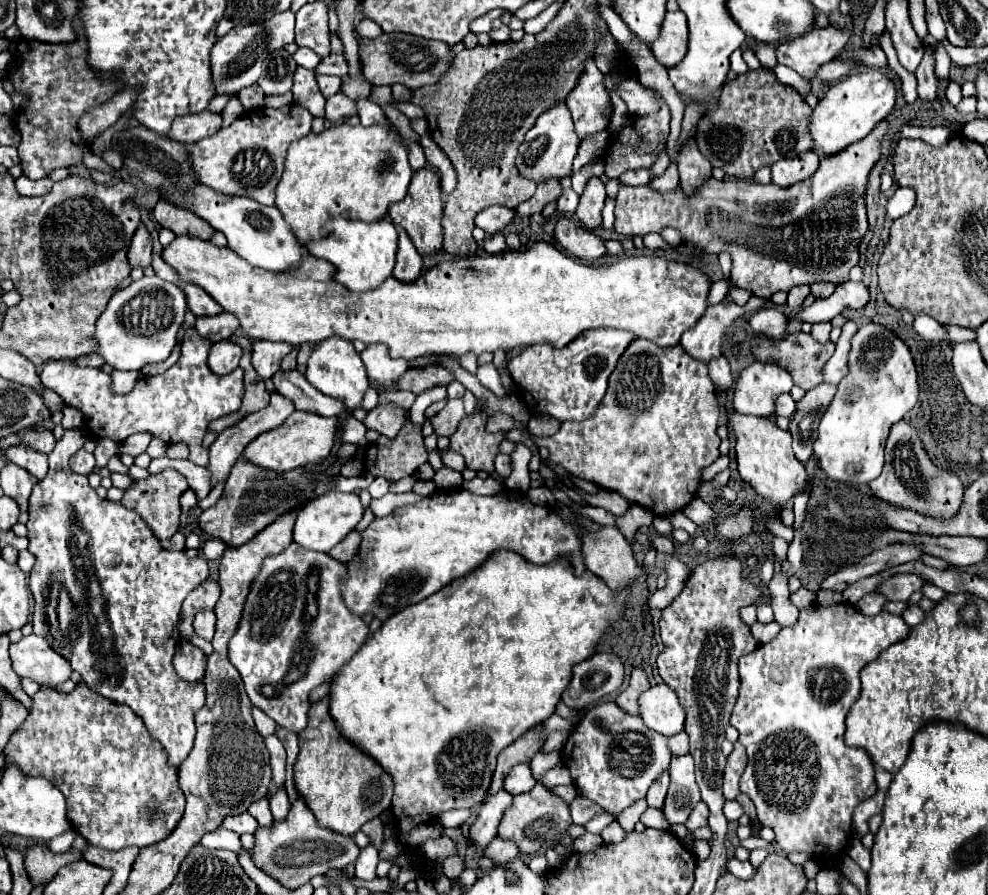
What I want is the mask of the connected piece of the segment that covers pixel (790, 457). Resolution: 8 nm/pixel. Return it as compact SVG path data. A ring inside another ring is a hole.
M730 408L726 418L736 436L736 460L742 480L748 482L760 496L782 508L806 484L806 470L792 452L790 432L780 430L774 416L748 416Z

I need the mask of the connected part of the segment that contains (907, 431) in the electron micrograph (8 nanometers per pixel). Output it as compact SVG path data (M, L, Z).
M900 420L890 428L890 436L886 442L886 464L882 474L874 482L870 482L870 490L874 496L894 506L918 512L928 518L948 520L958 514L966 484L954 472L944 472L934 466L916 430Z

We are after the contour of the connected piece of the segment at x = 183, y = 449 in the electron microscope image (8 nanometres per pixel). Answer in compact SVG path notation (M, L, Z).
M178 442L178 444L170 444L166 452L168 452L168 456L170 456L170 458L188 458L190 448L188 448L188 444Z

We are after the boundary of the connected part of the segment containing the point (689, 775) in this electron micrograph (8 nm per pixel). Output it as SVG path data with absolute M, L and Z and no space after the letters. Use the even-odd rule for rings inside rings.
M690 754L672 758L670 788L662 808L666 820L670 824L684 824L698 802L700 802L700 790L694 780L694 758Z

